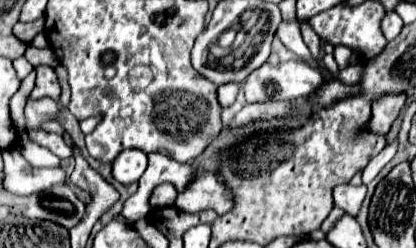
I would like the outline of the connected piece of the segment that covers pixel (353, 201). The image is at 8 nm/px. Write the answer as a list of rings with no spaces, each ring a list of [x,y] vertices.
[[[337,185],[333,189],[333,197],[335,197],[335,205],[341,205],[341,209],[345,209],[345,213],[349,215],[357,215],[359,207],[361,207],[361,201],[365,197],[365,191],[367,187],[365,185],[359,185],[359,187],[353,187],[353,185]]]

